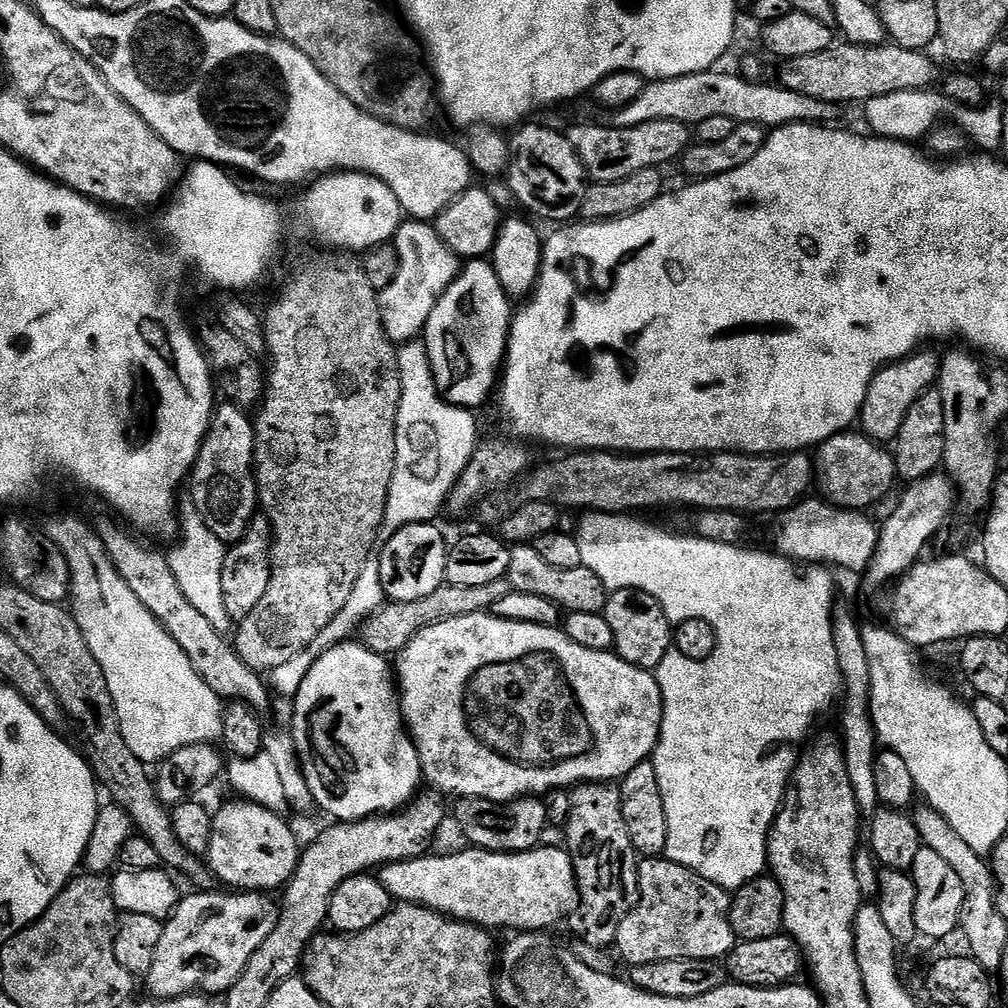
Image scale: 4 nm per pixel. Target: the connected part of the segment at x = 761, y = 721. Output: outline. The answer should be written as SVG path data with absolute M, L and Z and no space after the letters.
M585 511L579 517L579 524L574 533L578 542L578 551L582 554L582 565L594 570L598 578L612 592L633 588L642 590L654 598L669 605L681 604L685 617L717 618L716 649L710 658L691 660L686 654L675 650L668 652L662 662L655 665L654 675L662 690L664 713L662 714L662 730L660 740L656 743L656 751L650 757L654 766L654 774L658 778L658 787L662 789L662 802L666 806L666 846L664 856L678 862L690 870L694 870L702 878L714 882L725 890L735 890L746 886L752 880L759 880L768 868L768 834L772 831L772 823L780 813L780 805L784 802L784 794L792 781L792 771L796 768L796 760L800 757L802 745L809 739L816 719L841 699L844 689L844 678L839 668L838 653L834 646L832 633L832 606L838 597L836 584L827 567L805 566L803 563L790 560L775 551L755 552L752 548L744 548L740 544L723 544L713 540L702 540L695 534L679 536L676 532L667 532L656 524L647 524L644 520L636 520L632 514L617 514L615 512Z

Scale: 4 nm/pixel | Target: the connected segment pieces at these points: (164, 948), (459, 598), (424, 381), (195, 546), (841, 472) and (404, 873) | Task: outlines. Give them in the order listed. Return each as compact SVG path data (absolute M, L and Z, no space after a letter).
M196 890L193 893L193 896L185 895L172 915L163 921L162 938L158 941L158 950L154 950L154 966L150 966L146 977L149 997L169 1000L193 994L227 993L228 988L238 982L242 970L246 970L246 962L254 958L254 950L270 938L270 930L274 930L280 917L277 901L272 901L271 895L262 892Z
M506 578L485 586L454 586L446 582L420 600L385 602L377 612L364 619L358 629L358 636L364 647L370 651L385 658L392 658L408 645L415 633L421 632L426 626L448 621L450 618L464 617L466 614L489 611L494 602L504 598L510 591Z
M417 338L398 348L398 370L402 378L402 398L398 402L396 419L396 469L390 482L390 494L384 511L384 525L380 527L380 540L388 541L396 532L412 523L435 521L436 515L447 505L456 479L466 470L470 458L476 453L476 420L467 408L454 406L440 395L430 366L428 351L423 339Z
M184 496L178 502L178 516L180 519L180 542L169 551L168 557L171 568L182 592L189 598L191 605L201 611L210 624L222 633L229 633L232 621L226 613L226 606L222 595L222 569L225 566L225 554L228 546L221 542L216 534L210 530L201 512L190 496Z
M860 430L839 432L825 440L814 456L814 484L818 492L820 488L819 495L835 508L872 510L868 508L886 499L898 484L895 455L884 448Z
M475 846L465 852L448 852L445 856L425 854L413 860L395 860L379 869L378 879L390 893L393 901L402 904L420 904L443 916L462 920L465 924L479 924L481 928L516 928L517 933L552 930L556 923L567 921L580 905L576 875L570 854L563 847L541 846L525 852L488 852Z

